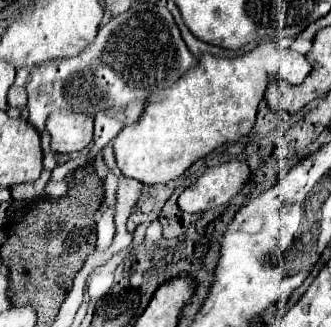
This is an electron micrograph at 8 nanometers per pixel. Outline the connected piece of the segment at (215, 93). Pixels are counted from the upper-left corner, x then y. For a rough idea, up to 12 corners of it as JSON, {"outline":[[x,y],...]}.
{"outline":[[303,54],[199,56],[113,138],[121,174],[167,184],[249,134]]}

